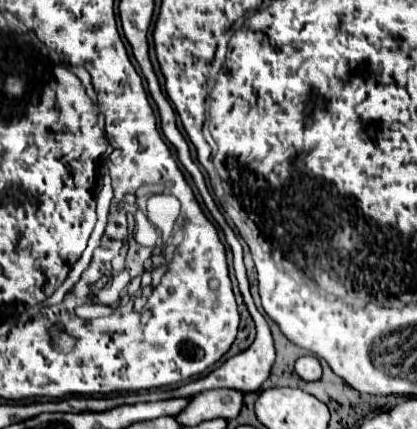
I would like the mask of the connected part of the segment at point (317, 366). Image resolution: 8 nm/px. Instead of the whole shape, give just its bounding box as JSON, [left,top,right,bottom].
[295,355,323,381]

